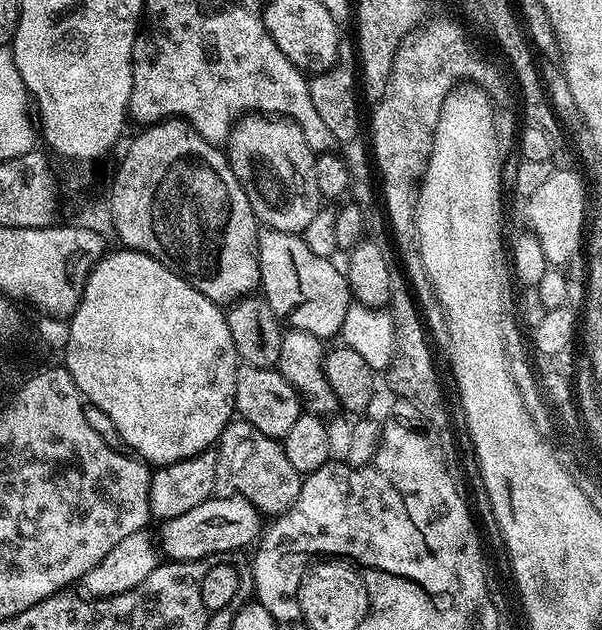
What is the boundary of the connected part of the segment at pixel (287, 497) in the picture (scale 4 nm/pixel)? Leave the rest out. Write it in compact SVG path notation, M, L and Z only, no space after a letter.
M231 419L224 427L216 442L216 473L226 480L227 490L250 501L264 515L281 515L292 507L296 495L300 495L303 474L288 463L281 440L256 431L252 423L241 419Z

